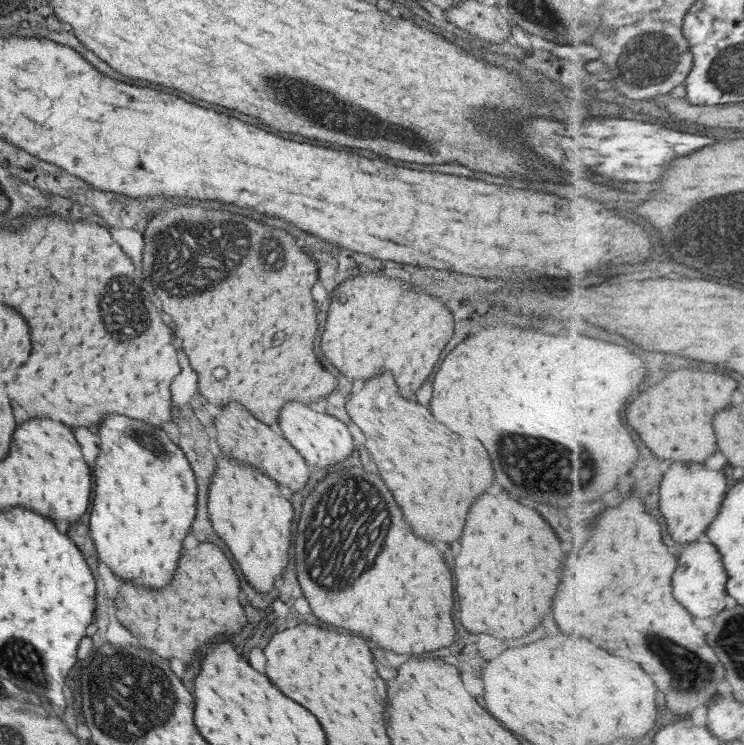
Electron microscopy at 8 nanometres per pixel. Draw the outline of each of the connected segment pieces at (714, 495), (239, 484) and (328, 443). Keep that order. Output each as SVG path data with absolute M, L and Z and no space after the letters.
M676 462L667 471L663 484L661 509L673 540L689 544L706 539L708 529L715 524L728 496L728 476L724 476L724 472L710 470L704 463Z
M221 449L214 459L215 473L211 476L207 502L213 529L230 548L248 584L258 593L270 592L290 562L290 520L294 520L294 510L280 488L261 470L241 460L228 459Z
M296 402L286 404L284 410L280 412L280 428L282 428L284 438L288 438L288 442L300 452L300 456L312 470L330 472L332 466L340 464L356 448L350 432L346 430L346 426L340 420L336 420L334 416L328 416L328 414L318 414L318 412L310 410L308 406L302 406Z

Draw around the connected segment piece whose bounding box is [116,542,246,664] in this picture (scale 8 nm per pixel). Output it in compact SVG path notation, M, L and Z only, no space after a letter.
M208 542L198 544L194 550L184 548L184 558L180 558L180 568L176 570L176 578L172 584L168 584L168 588L140 590L132 584L122 586L124 590L128 588L124 594L126 610L116 604L116 609L120 609L116 615L132 636L142 640L142 646L154 648L154 652L162 658L178 658L180 662L190 664L204 646L226 638L228 634L234 636L244 628L246 616L244 608L240 610L239 582L232 562L218 546Z

